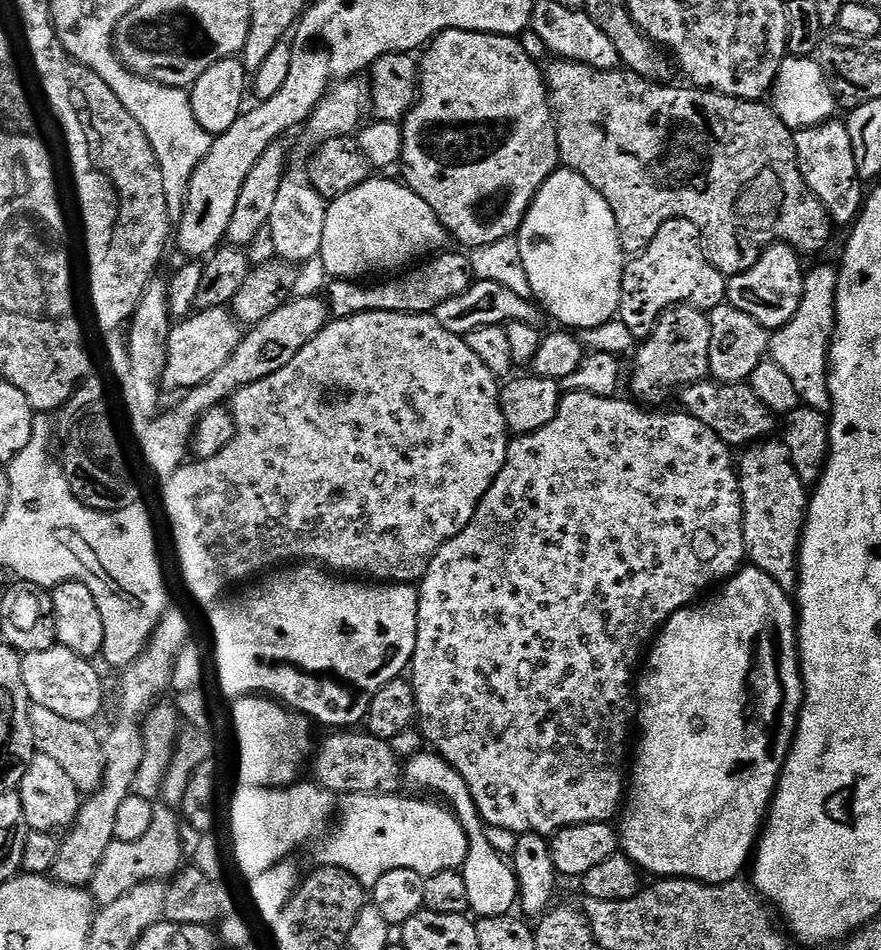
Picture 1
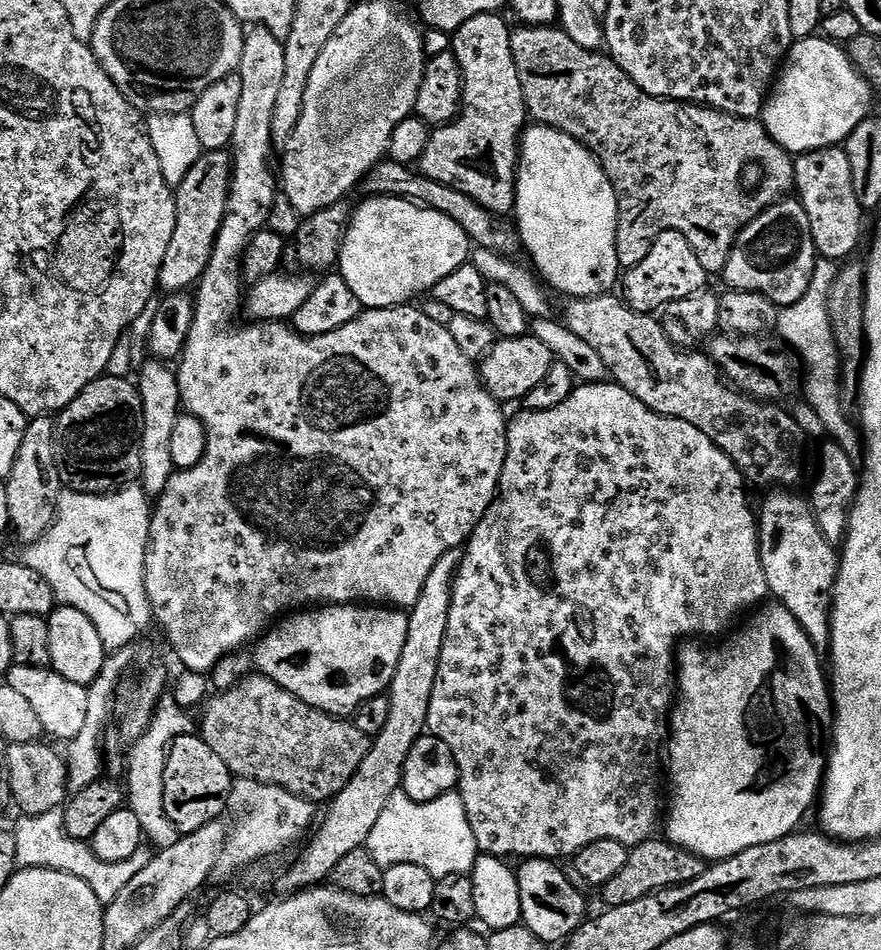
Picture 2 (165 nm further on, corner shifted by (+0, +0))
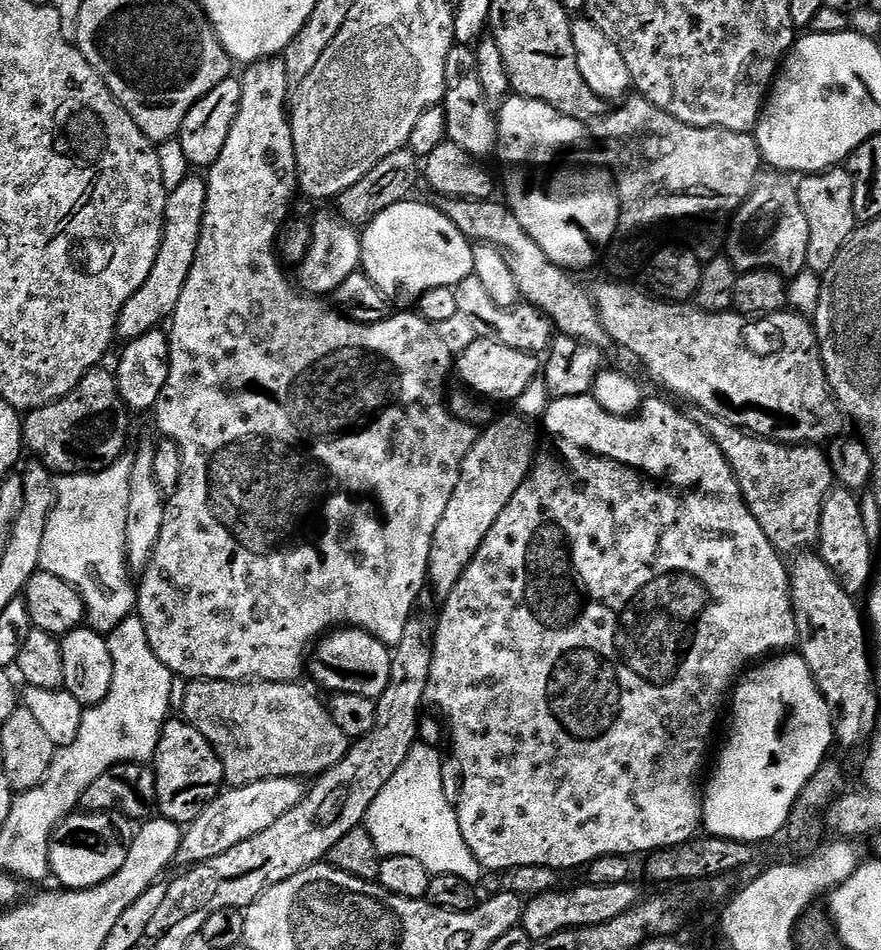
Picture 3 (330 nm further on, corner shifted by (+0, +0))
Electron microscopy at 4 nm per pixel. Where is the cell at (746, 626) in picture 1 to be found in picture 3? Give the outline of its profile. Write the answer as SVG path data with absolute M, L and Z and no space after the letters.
M776 654L749 667L730 693L732 725L716 756L712 777L702 788L702 828L708 836L759 845L760 840L783 833L803 788L834 748L830 706L803 656L788 655L792 654Z

